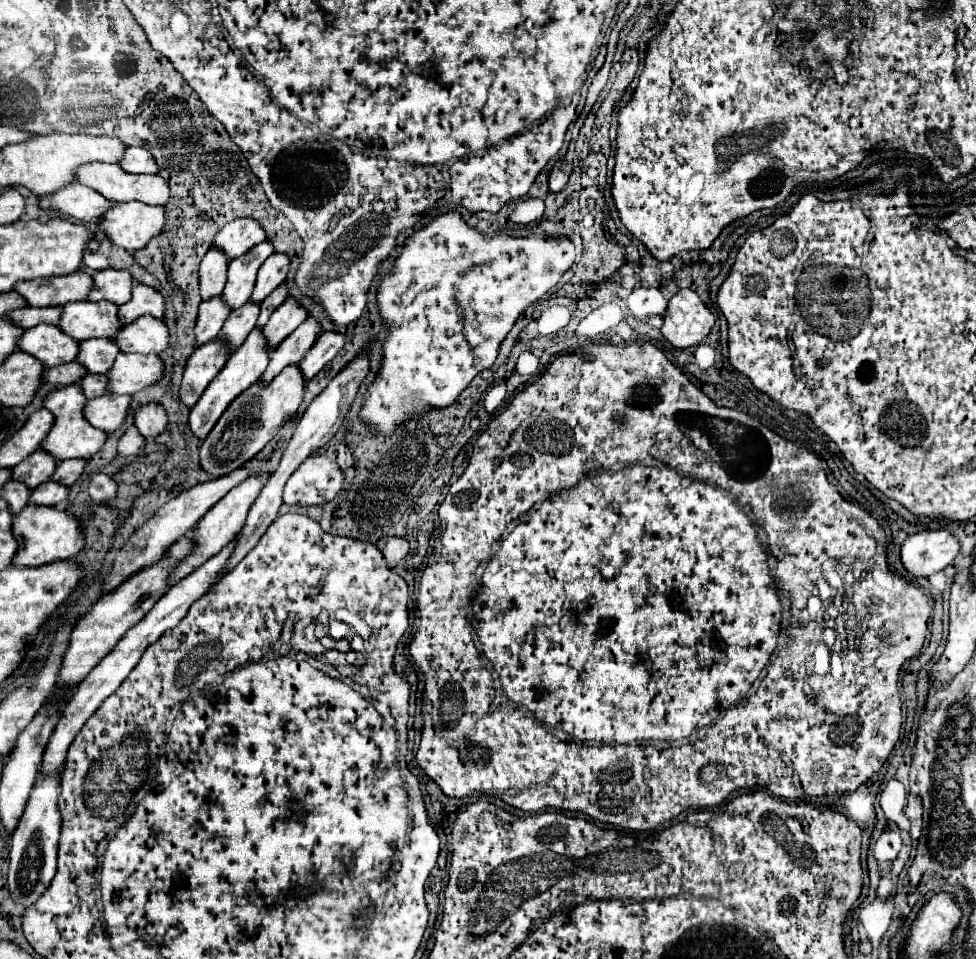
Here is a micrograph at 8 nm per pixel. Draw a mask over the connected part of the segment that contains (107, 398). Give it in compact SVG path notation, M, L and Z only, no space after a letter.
M107 393L101 395L99 399L89 399L83 407L83 415L93 427L111 433L125 421L129 401L131 401L129 395Z

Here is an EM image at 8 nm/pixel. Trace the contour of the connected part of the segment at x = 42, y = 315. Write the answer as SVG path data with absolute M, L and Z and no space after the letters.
M21 307L19 311L11 311L9 321L15 323L21 329L35 327L35 323L49 323L55 325L59 323L61 317L61 307Z

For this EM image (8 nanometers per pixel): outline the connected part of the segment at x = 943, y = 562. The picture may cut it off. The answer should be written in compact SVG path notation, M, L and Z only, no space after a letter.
M925 529L907 535L901 547L901 561L915 577L929 577L943 571L959 553L959 541L947 529Z

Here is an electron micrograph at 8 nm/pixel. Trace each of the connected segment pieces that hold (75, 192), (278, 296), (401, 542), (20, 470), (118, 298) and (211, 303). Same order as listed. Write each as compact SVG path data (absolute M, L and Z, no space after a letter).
M69 183L61 191L39 197L41 209L61 215L61 217L73 217L81 223L93 223L111 205L113 205L113 201L105 199L91 187L83 187L81 183Z
M279 285L269 297L265 297L265 301L261 303L261 313L259 313L259 319L257 319L257 327L263 327L267 323L267 319L271 317L271 313L287 299L287 285Z
M383 537L377 541L377 547L389 565L399 563L409 553L409 543L403 537Z
M39 449L39 451L31 453L27 459L23 459L13 469L13 479L25 483L29 489L35 489L37 485L51 479L55 467L57 467L57 461L49 453Z
M103 269L93 275L95 287L91 289L89 301L111 301L115 305L123 305L131 299L131 273L119 269Z
M221 297L201 303L199 313L197 313L197 323L195 323L195 347L213 341L219 335L227 315L229 311L223 305Z

